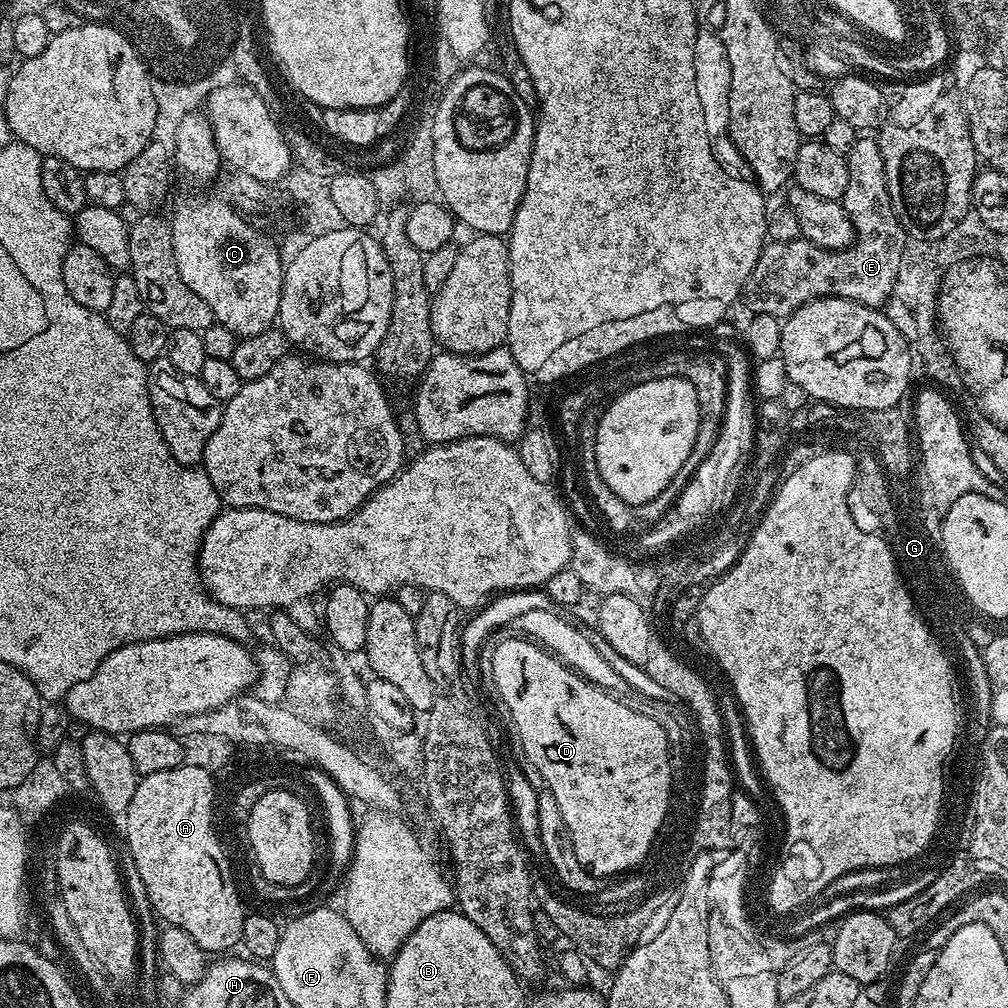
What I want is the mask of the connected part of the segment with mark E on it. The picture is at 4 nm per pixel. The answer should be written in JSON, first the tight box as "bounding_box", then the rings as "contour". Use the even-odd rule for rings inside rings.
{"bounding_box":[742,134,906,318],"contour":[[[864,134],[856,139],[854,150],[850,150],[847,155],[850,182],[846,186],[842,203],[846,214],[850,214],[850,222],[856,228],[856,243],[850,248],[831,252],[801,238],[794,242],[765,243],[758,254],[758,262],[754,262],[754,270],[750,270],[750,284],[744,284],[742,296],[760,296],[760,308],[770,308],[770,318],[787,318],[803,304],[827,296],[846,298],[867,308],[879,309],[883,309],[892,299],[896,291],[898,266],[906,247],[906,233],[892,209],[890,190],[886,186],[886,162],[882,162],[879,139],[872,137],[871,140],[868,136],[871,135]]]}

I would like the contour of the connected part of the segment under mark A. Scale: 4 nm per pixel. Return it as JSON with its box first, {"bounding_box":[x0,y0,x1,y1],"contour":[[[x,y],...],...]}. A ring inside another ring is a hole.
{"bounding_box":[124,763,246,954],"contour":[[[183,763],[174,770],[162,770],[162,774],[150,774],[143,777],[137,783],[134,790],[134,798],[130,798],[130,806],[128,807],[124,820],[124,832],[128,835],[128,846],[126,852],[133,856],[134,864],[137,866],[138,874],[141,875],[142,882],[145,884],[146,894],[151,904],[151,911],[155,913],[161,920],[164,919],[165,925],[173,924],[178,926],[178,930],[186,930],[186,934],[190,934],[190,938],[194,938],[194,942],[198,942],[198,946],[202,946],[202,950],[209,954],[228,954],[232,947],[237,947],[242,938],[242,922],[246,915],[246,908],[240,905],[240,892],[236,889],[236,880],[234,868],[224,865],[224,856],[220,856],[220,848],[216,848],[216,840],[212,836],[212,828],[208,828],[208,804],[212,804],[212,797],[218,792],[218,786],[212,781],[213,773],[206,769],[200,768],[192,763]]]}

